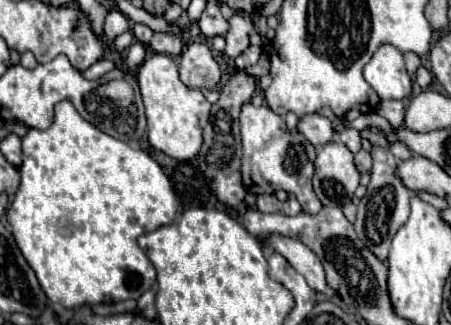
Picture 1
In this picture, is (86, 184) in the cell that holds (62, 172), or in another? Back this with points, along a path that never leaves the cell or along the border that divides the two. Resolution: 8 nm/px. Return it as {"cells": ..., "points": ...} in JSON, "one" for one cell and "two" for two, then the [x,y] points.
{"cells":"one","points":[[71,185]]}

